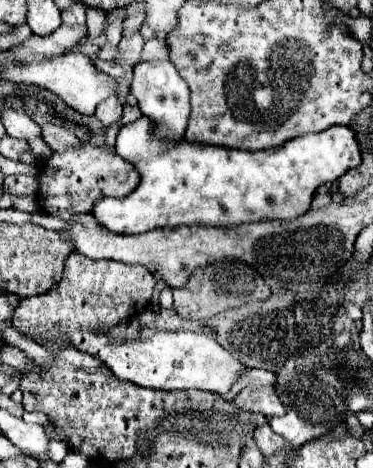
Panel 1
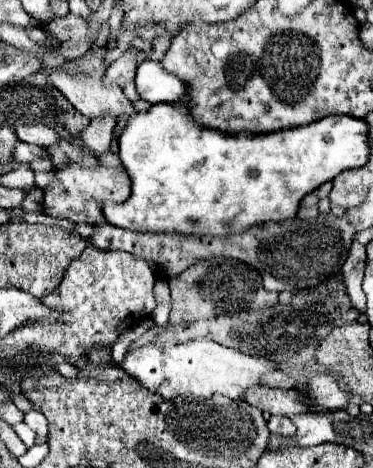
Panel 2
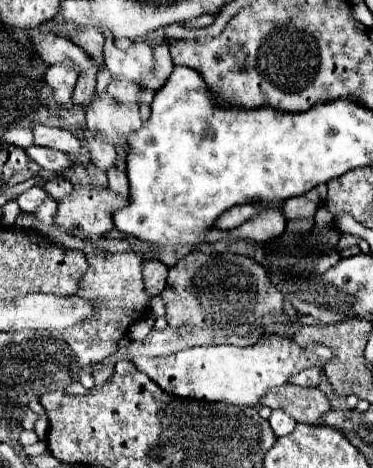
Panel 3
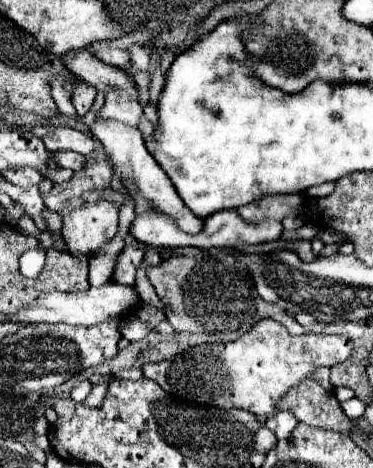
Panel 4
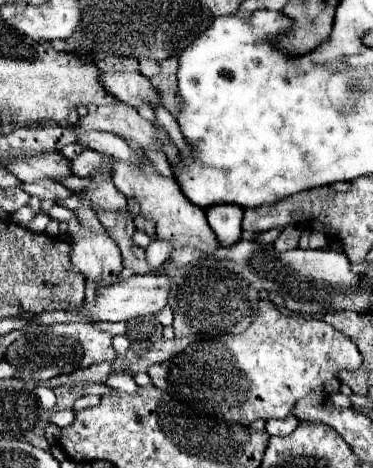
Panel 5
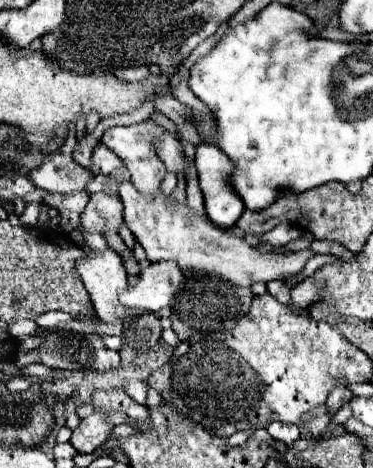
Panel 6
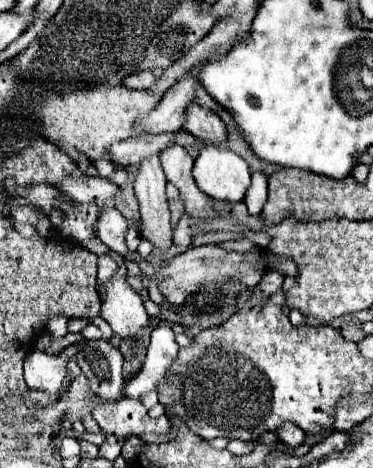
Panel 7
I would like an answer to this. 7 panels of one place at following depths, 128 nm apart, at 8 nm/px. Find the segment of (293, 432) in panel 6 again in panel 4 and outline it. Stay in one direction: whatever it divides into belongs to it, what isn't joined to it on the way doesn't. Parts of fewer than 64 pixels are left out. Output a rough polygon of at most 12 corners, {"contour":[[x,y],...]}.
{"contour":[[278,411],[266,426],[278,436],[288,438],[297,426],[295,416]]}

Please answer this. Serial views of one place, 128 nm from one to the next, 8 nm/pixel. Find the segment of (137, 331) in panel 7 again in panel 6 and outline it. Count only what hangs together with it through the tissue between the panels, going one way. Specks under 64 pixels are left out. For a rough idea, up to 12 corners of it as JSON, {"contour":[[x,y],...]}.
{"contour":[[112,248],[88,252],[76,270],[100,320],[136,310],[118,302],[126,270]]}

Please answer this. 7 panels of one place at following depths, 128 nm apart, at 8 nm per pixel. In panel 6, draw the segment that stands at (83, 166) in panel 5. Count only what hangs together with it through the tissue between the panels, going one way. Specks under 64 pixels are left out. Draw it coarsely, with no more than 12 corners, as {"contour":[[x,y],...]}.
{"contour":[[106,146],[94,148],[90,172],[112,174],[122,166],[120,158]]}

